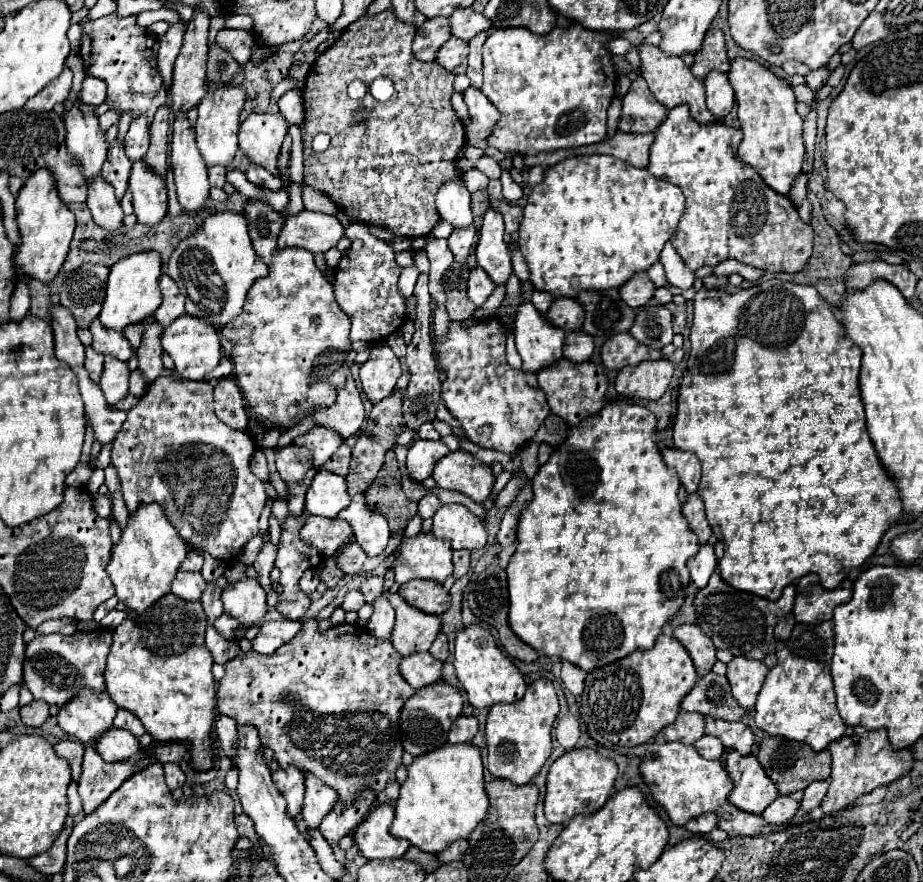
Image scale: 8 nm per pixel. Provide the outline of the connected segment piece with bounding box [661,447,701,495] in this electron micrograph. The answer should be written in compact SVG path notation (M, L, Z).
M675 447L661 449L661 455L663 455L665 465L669 469L677 471L687 495L697 493L697 485L699 485L699 479L701 479L701 463L699 463L699 459L693 453L685 453L685 451L679 451Z

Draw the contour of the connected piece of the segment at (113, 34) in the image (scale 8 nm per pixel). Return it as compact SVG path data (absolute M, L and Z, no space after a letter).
M105 15L95 21L81 21L81 57L87 75L99 77L107 83L109 109L119 109L119 115L131 115L137 119L145 115L149 123L155 111L165 103L167 95L161 87L161 77L157 75L157 37L135 23L135 17Z

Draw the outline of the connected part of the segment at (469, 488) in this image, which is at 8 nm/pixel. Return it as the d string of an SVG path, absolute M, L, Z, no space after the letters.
M463 449L451 451L441 457L431 477L435 479L437 487L459 491L477 503L483 503L489 497L495 483L491 469L487 465L481 465L471 453Z

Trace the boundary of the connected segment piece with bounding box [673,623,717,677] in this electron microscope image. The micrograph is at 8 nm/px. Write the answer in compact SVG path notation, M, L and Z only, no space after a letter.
M695 623L675 627L673 637L679 639L683 643L683 647L689 651L699 677L703 677L705 673L711 671L713 663L717 661L717 657L715 657L717 649L713 647L713 641Z

